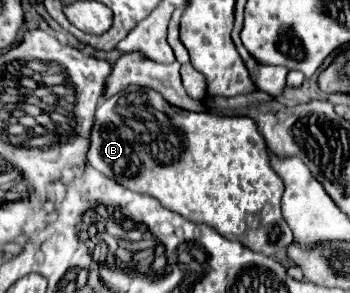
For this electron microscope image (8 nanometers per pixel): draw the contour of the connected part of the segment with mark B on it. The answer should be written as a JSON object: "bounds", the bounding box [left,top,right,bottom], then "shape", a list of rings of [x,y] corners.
{"bounds":[88,85,292,255],"shape":[[[130,85],[96,109],[88,163],[116,183],[136,193],[156,197],[164,207],[176,211],[184,219],[192,223],[206,223],[220,235],[240,241],[252,251],[276,255],[276,249],[286,249],[286,245],[292,243],[292,231],[280,213],[284,183],[270,167],[266,143],[252,119],[178,111],[166,103],[158,91]]]}

